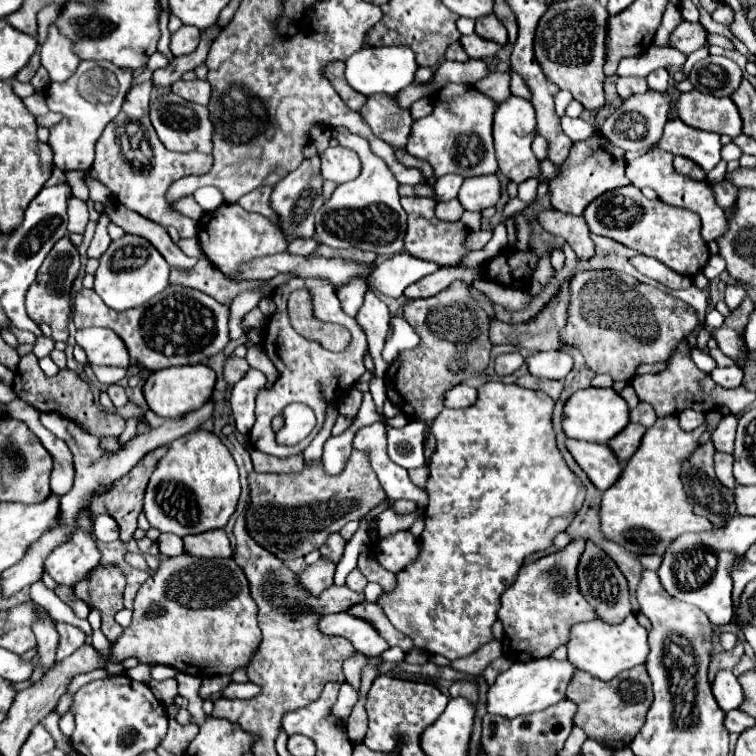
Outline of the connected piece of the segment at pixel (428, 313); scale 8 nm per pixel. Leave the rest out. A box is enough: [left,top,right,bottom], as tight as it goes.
[385,282,491,438]

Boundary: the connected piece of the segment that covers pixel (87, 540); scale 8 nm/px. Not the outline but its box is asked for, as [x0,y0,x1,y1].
[43,500,101,588]

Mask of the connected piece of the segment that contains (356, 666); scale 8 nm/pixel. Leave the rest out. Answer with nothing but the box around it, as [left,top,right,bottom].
[343,652,367,686]

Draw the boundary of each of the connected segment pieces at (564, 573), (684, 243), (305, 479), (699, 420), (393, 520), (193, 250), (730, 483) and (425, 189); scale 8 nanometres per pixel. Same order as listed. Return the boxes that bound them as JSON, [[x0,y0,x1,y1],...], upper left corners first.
[[499,540,595,662],[583,184,709,276],[245,452,385,560],[679,410,705,430],[379,508,421,536],[177,238,203,258],[715,452,735,488],[399,183,435,199]]

